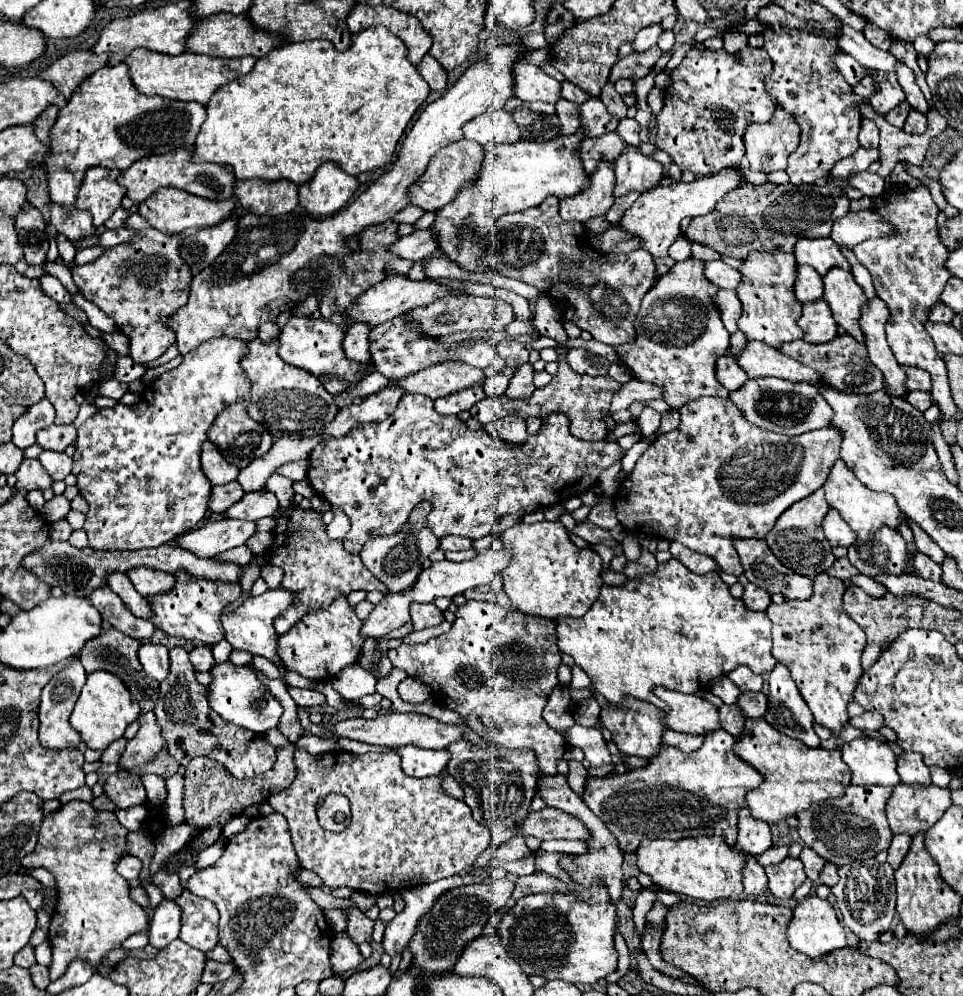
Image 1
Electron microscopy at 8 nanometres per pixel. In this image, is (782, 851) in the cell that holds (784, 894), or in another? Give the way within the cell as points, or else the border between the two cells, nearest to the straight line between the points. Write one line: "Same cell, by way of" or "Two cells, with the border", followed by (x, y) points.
Two cells, with the border (765, 867), (768, 867), (772, 864), (779, 864), (780, 862), (782, 862), (782, 860), (785, 860), (787, 857), (789, 857)

